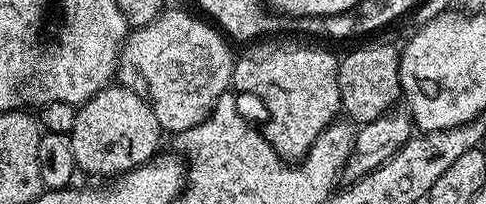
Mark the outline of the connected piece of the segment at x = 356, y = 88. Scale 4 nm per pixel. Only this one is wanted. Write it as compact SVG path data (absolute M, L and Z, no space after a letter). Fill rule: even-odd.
M369 43L366 47L357 47L344 56L340 56L337 64L337 80L339 81L339 97L341 111L349 114L354 124L370 123L380 115L386 114L394 106L393 102L402 98L399 81L398 48L389 43Z

